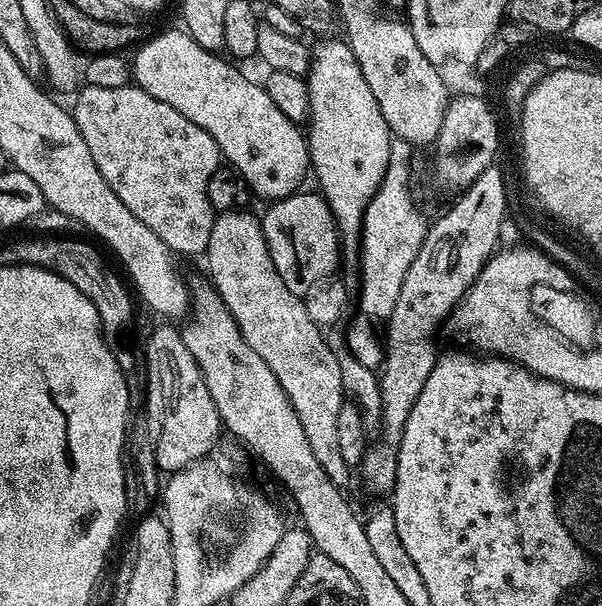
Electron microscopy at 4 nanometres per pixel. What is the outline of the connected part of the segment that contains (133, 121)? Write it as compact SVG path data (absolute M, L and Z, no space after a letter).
M86 84L73 97L73 100L72 115L76 126L80 130L80 138L84 138L89 152L92 153L92 162L96 162L96 170L100 170L100 174L104 174L104 182L108 182L108 186L112 186L116 198L120 198L120 202L124 202L124 206L128 206L128 210L132 210L132 214L136 214L136 218L140 218L140 222L144 222L144 226L148 226L148 230L152 230L152 234L156 234L156 238L160 238L160 242L168 245L171 252L179 257L201 257L208 246L208 237L212 234L212 226L216 215L214 208L208 202L208 178L212 178L212 174L224 160L222 153L219 152L216 142L212 138L212 134L208 134L208 130L196 126L196 122L188 122L188 118L184 118L184 114L180 114L180 110L168 106L168 102L160 102L160 98L152 98L152 94L148 94L137 86L104 90L104 86Z

